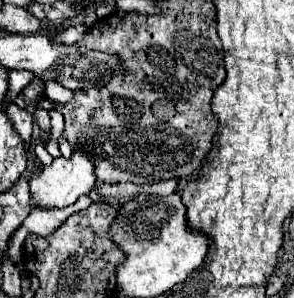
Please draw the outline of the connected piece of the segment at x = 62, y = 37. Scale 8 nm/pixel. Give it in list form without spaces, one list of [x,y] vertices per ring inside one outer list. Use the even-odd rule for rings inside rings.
[[[76,24],[76,26],[70,26],[70,28],[66,28],[66,30],[62,30],[60,34],[56,34],[54,38],[50,38],[50,40],[58,40],[58,44],[76,44],[78,40],[82,40],[84,36],[82,34],[86,34],[86,26],[84,24]]]

